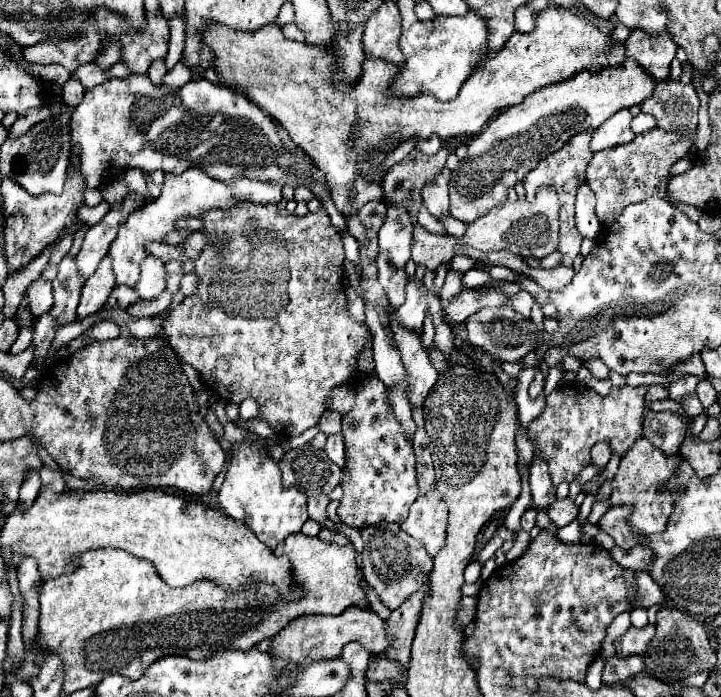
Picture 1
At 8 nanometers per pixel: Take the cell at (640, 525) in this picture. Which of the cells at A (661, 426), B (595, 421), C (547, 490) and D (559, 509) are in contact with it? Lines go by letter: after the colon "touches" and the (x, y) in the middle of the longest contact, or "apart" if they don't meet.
A: touches (658, 447)
B: touches (631, 445)
C: apart
D: apart

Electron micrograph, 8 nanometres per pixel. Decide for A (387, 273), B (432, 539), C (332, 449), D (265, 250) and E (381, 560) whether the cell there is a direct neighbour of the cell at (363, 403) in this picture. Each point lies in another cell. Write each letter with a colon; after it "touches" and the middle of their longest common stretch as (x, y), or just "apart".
A: apart
B: touches (409, 508)
C: touches (345, 450)
D: touches (363, 378)
E: touches (379, 522)

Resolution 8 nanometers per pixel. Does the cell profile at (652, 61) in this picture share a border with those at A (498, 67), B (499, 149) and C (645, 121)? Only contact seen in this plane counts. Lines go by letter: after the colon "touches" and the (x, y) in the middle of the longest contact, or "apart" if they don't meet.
A: touches (624, 50)
B: touches (642, 68)
C: apart

